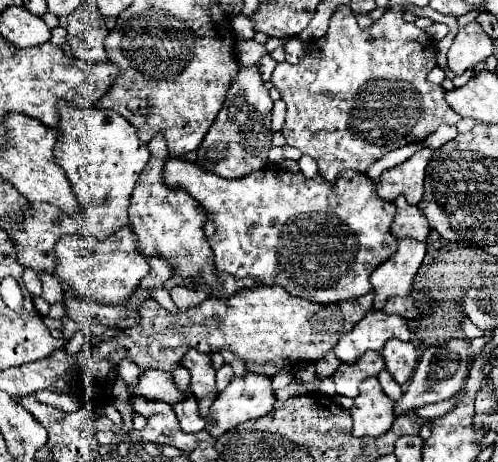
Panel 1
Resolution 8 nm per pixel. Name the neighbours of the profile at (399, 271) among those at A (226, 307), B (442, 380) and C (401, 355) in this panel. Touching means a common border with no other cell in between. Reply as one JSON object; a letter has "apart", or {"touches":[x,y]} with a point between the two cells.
{"A":{"touches":[373,298]},"B":"apart","C":"apart"}

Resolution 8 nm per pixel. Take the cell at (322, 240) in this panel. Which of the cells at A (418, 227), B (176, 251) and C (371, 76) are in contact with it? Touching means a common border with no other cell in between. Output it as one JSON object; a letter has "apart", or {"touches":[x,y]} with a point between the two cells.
{"A":{"touches":[392,222]},"B":{"touches":[180,189]},"C":{"touches":[339,174]}}

